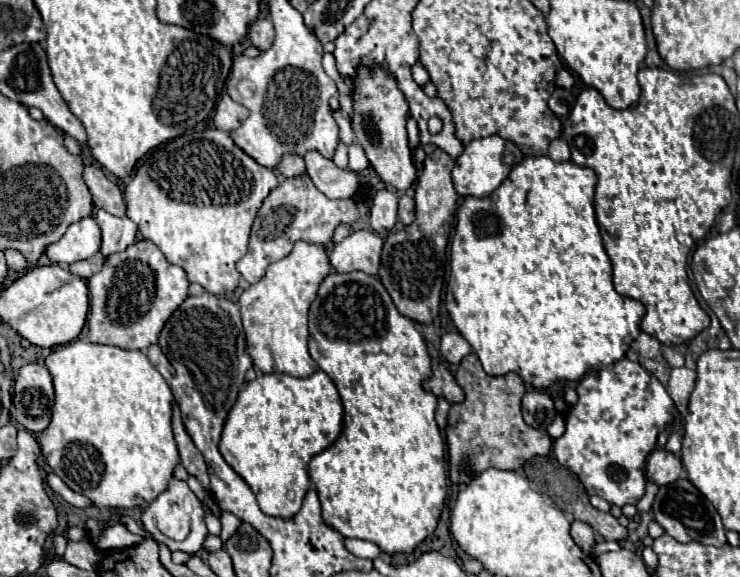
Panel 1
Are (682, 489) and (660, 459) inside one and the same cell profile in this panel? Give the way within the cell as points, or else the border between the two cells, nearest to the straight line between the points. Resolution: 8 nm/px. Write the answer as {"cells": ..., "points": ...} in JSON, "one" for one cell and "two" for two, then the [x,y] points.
{"cells":"two","points":[[658,487],[672,484],[673,482],[676,482],[678,479],[683,477]]}

